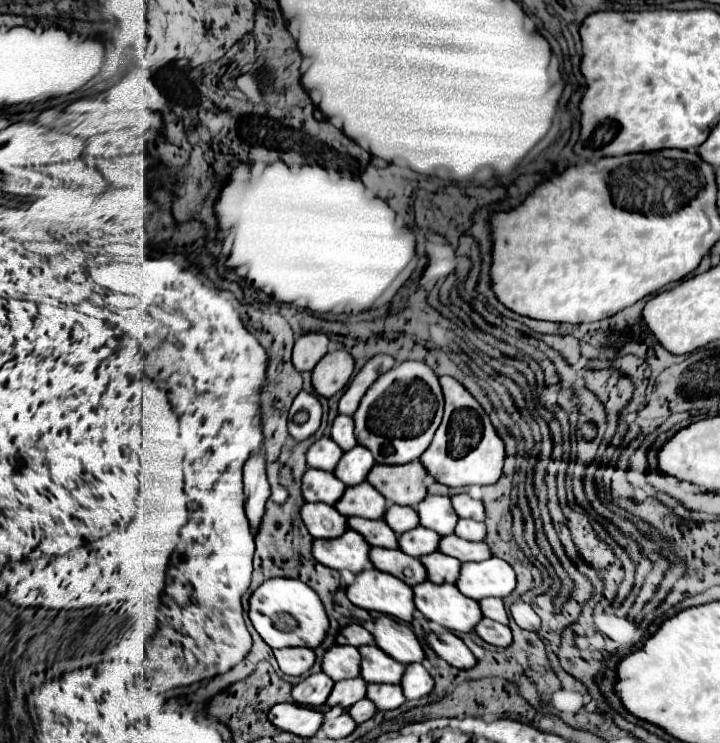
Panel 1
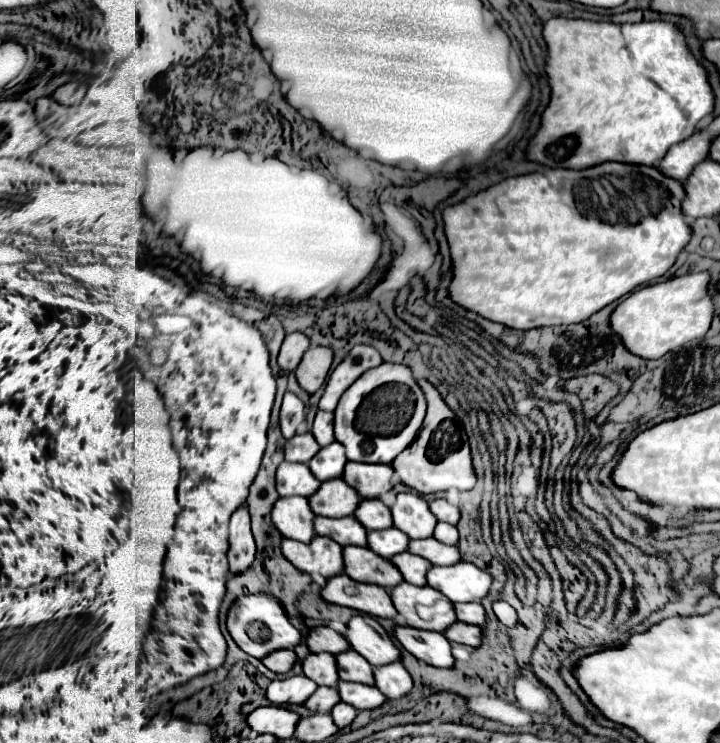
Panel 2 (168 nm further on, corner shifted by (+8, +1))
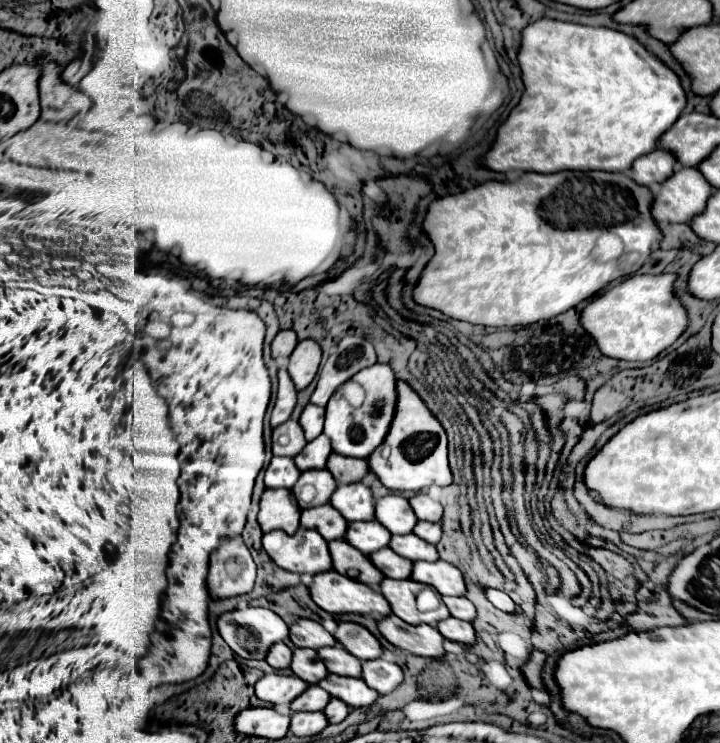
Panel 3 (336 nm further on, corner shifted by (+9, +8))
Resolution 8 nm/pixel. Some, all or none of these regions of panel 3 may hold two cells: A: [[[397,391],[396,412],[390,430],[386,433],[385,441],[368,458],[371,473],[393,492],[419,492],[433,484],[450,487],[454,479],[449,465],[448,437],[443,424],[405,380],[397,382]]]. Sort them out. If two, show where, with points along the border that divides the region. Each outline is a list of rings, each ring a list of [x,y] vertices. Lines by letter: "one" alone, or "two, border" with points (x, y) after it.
A: one

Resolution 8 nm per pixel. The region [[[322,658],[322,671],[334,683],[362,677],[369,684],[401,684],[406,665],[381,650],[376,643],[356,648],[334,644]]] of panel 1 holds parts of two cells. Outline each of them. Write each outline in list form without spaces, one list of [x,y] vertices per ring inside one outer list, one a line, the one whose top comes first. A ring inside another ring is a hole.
[[[376,643],[359,646],[361,652],[361,677],[369,684],[401,684],[406,665],[381,650]]]
[[[334,644],[323,656],[322,671],[328,674],[334,683],[361,677],[362,656],[358,648]]]

